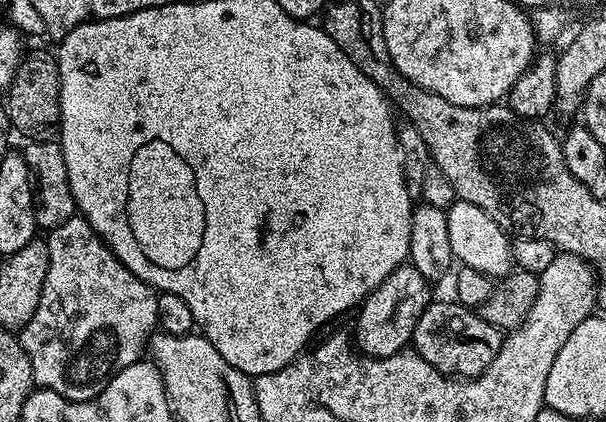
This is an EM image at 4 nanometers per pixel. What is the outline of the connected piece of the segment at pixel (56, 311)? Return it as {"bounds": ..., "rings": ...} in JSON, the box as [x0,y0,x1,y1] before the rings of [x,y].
{"bounds":[20,215,158,401],"rings":[[[80,215],[68,219],[68,223],[60,223],[60,227],[49,230],[44,240],[48,247],[48,275],[44,275],[44,291],[40,291],[40,307],[36,307],[36,315],[32,315],[30,322],[20,330],[22,349],[30,360],[35,386],[56,391],[56,395],[60,395],[66,401],[93,401],[116,374],[124,371],[124,367],[139,361],[147,352],[150,339],[158,329],[158,293],[153,285],[144,283],[136,275],[132,275],[132,271],[128,271],[128,267],[124,267],[124,263],[116,259],[116,255],[103,243],[98,232]]]}

